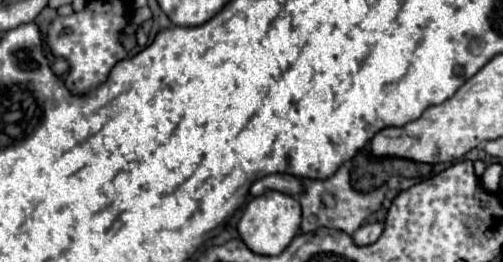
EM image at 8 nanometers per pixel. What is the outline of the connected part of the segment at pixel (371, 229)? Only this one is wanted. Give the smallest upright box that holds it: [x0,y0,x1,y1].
[351,223,383,245]

